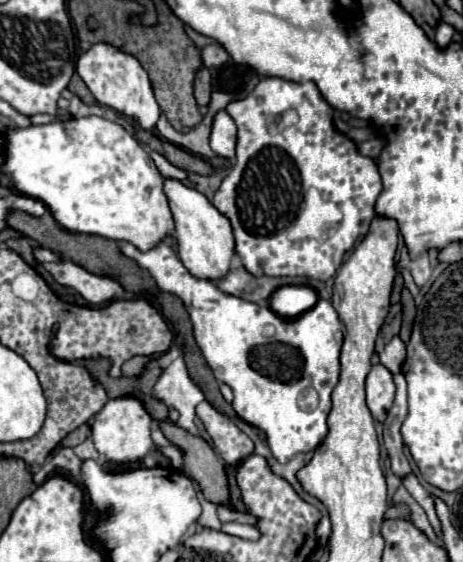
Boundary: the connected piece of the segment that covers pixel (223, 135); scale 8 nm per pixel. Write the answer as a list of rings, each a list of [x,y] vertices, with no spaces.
[[[218,111],[212,121],[212,131],[210,131],[210,147],[216,155],[234,159],[234,149],[236,149],[236,125],[230,119],[226,111]]]

